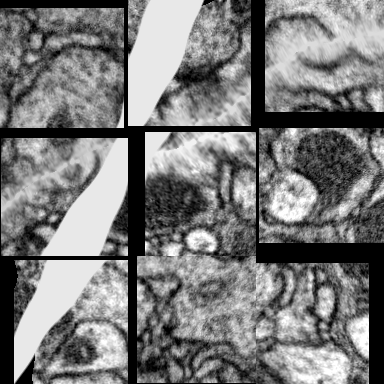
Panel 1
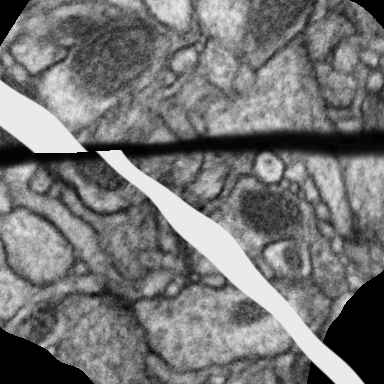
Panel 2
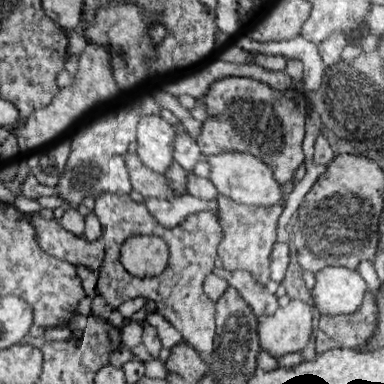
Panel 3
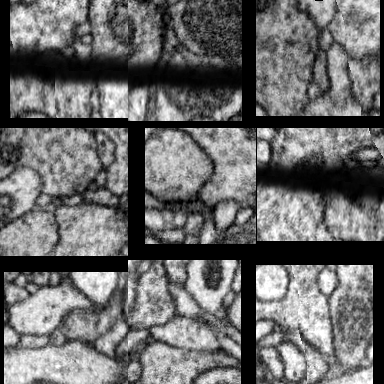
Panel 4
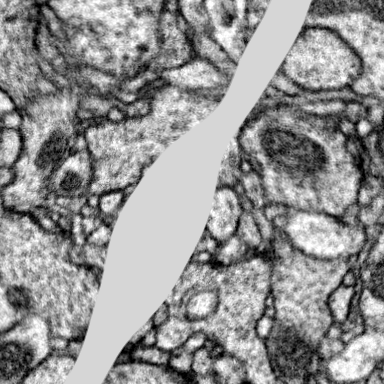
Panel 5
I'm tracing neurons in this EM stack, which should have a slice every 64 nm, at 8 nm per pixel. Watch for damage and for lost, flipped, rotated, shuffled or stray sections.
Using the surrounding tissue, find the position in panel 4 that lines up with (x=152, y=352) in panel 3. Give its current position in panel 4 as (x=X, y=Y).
(x=275, y=382)

